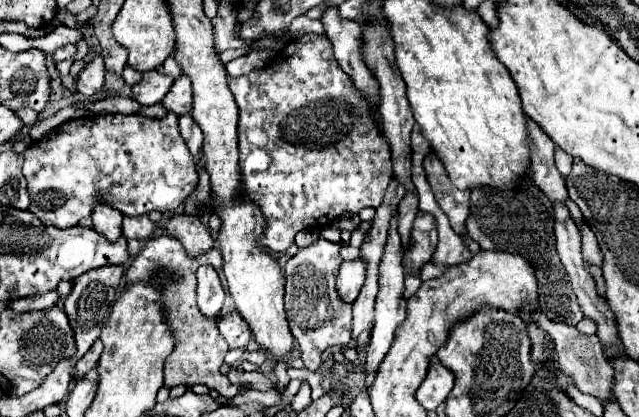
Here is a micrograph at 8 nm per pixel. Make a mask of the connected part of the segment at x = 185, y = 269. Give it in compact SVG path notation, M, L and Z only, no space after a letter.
M161 235L155 239L149 239L145 247L135 255L125 271L127 283L139 283L149 279L159 279L161 271L169 271L169 279L163 283L163 295L167 301L167 325L173 331L175 337L175 349L165 359L165 387L185 385L193 387L197 383L207 385L209 389L215 389L221 397L233 397L241 389L239 385L233 385L219 369L223 365L223 357L229 351L227 341L217 329L217 319L205 317L197 307L197 279L195 273L201 265L211 265L215 271L223 277L223 257L219 249L207 251L207 255L199 255L199 259L191 259L187 251L183 251L183 243L179 243L175 237Z

